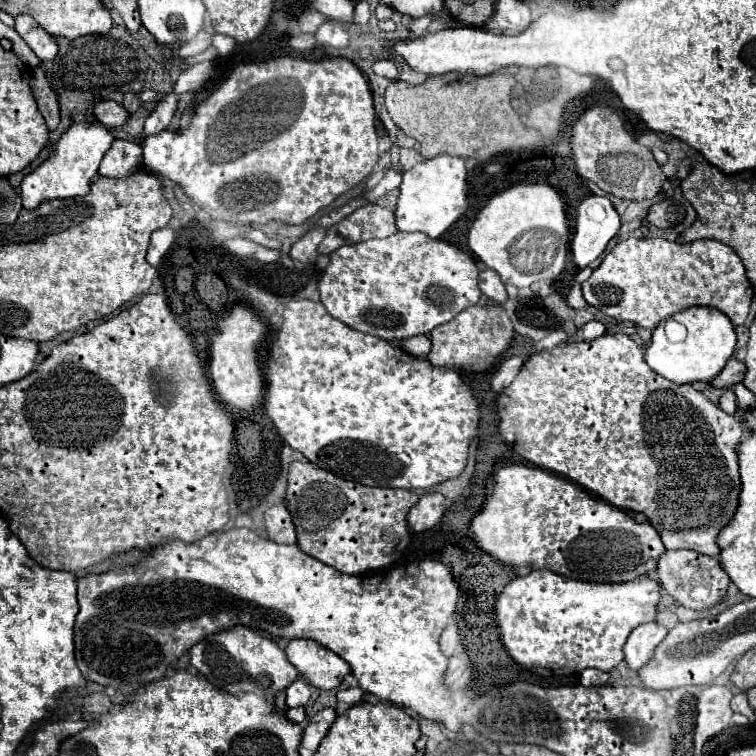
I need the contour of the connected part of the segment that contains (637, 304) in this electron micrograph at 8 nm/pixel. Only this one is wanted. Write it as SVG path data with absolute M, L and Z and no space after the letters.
M629 237L625 241L619 241L605 255L601 265L593 271L593 275L583 283L583 297L591 307L603 311L605 315L617 321L633 321L635 325L641 325L645 329L655 329L663 319L697 305L719 309L729 317L733 327L739 327L747 321L751 299L753 299L753 285L747 281L743 263L737 257L737 253L719 241L701 239L701 241L679 245L662 238Z

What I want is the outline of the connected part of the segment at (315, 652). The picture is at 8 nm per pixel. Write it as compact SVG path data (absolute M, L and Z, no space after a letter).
M291 639L285 653L299 675L319 689L335 689L351 671L339 655L311 639Z

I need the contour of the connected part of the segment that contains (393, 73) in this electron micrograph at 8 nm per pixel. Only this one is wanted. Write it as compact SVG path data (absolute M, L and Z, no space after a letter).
M379 59L379 61L375 61L373 71L375 71L377 75L387 77L387 79L393 79L393 81L399 77L399 71L397 71L395 63L393 63L393 61L389 61L389 59Z

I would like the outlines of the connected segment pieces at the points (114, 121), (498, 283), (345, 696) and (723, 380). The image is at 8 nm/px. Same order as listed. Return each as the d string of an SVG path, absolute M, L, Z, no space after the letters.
M101 101L101 103L95 105L95 117L97 117L97 121L101 121L109 129L125 125L129 121L129 115L131 113L123 105L119 105L115 101Z
M485 269L479 273L479 289L483 295L487 295L489 299L493 299L499 305L503 305L507 301L505 285L493 269Z
M345 689L345 691L337 691L337 701L345 705L355 705L361 701L361 695L363 695L361 689Z
M729 359L727 365L725 365L725 369L721 371L721 375L717 375L711 381L711 385L729 389L729 387L733 387L733 385L737 385L737 383L741 383L745 379L745 369L747 369L745 363L737 361L737 359Z

